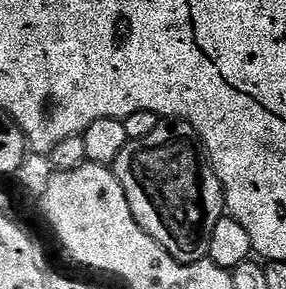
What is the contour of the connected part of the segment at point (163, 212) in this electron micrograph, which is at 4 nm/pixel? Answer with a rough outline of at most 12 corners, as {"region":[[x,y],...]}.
{"region":[[190,123],[118,152],[134,220],[174,260],[208,258],[224,189]]}

